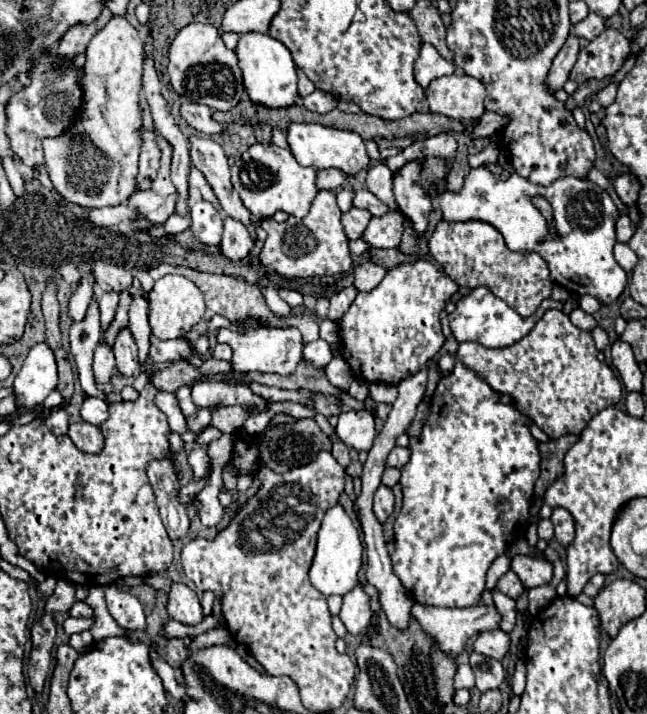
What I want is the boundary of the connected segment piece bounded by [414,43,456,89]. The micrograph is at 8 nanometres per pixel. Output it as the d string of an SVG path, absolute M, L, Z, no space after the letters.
M424 43L420 51L420 59L414 63L414 79L420 87L426 89L432 79L452 75L454 69L456 67L450 61L442 59L440 53L430 43Z

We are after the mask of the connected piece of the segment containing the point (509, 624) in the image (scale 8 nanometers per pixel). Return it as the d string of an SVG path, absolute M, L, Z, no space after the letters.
M494 593L494 603L500 607L500 615L502 615L502 631L512 631L516 625L516 603L510 597L500 597L500 593Z

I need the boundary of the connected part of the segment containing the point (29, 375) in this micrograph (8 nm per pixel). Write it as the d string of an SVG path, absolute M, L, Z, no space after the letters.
M38 343L30 349L20 373L14 379L16 405L34 409L40 405L58 383L54 353L46 343Z

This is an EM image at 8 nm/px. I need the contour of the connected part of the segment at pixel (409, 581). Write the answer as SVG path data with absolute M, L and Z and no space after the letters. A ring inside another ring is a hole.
M456 361L454 369L438 381L438 387L432 395L428 411L430 413L428 413L428 419L426 419L420 435L410 437L410 443L408 443L410 461L400 469L402 471L400 485L402 485L402 493L404 493L404 505L402 505L402 509L396 517L396 523L394 523L394 545L396 545L396 549L392 553L392 565L394 565L396 577L412 593L414 601L424 603L424 605L436 605L436 607L470 607L470 605L478 603L480 593L484 591L488 567L516 539L516 529L520 525L520 517L530 511L530 497L534 495L534 483L540 475L540 441L536 441L530 433L532 419L526 417L524 413L520 413L514 405L502 403L500 393L494 391L476 371L464 367L460 361ZM504 501L510 503L508 511L500 511L500 503L504 503Z

